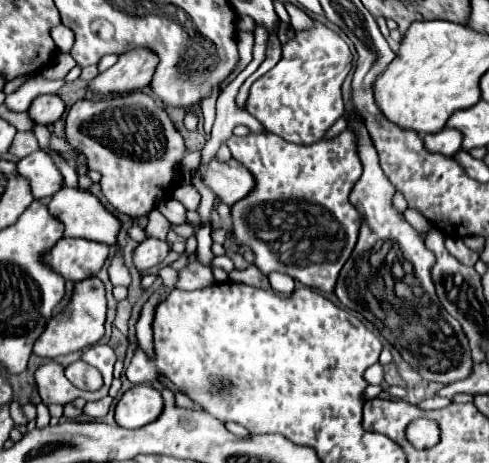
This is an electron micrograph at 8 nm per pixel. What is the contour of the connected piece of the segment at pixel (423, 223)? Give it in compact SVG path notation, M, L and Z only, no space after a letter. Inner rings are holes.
M407 209L403 215L405 215L405 219L409 219L409 221L411 221L411 225L413 225L419 233L425 233L425 231L429 231L429 229L431 229L431 223L429 223L423 215L419 215L417 211Z

